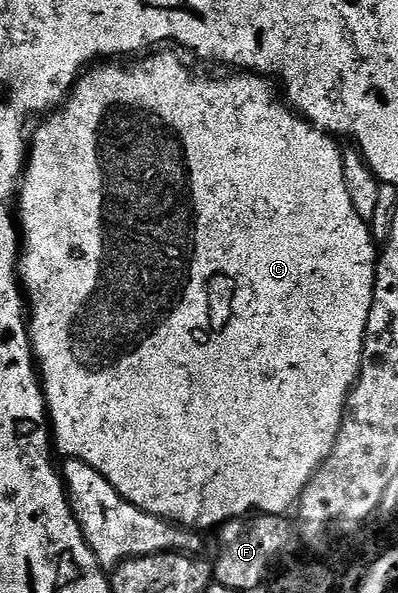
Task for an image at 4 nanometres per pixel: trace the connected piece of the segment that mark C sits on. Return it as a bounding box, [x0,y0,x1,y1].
[16,49,376,528]

